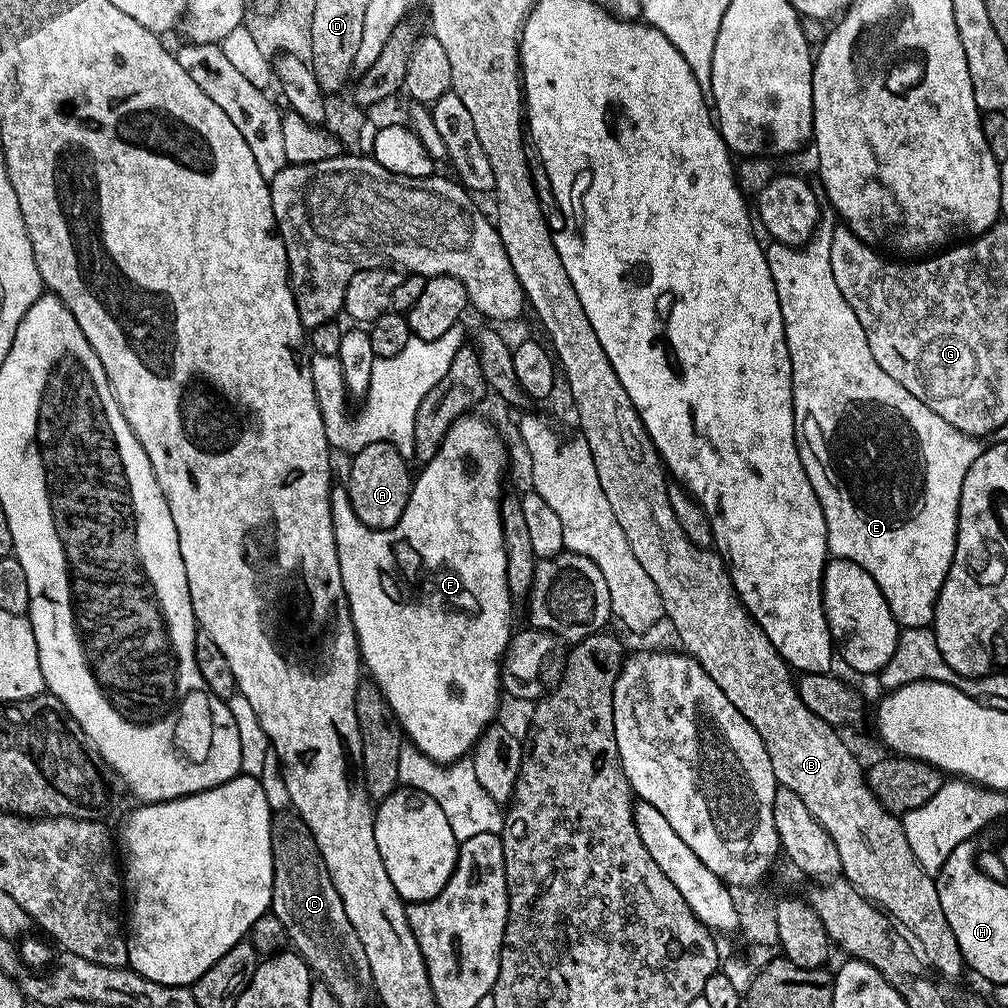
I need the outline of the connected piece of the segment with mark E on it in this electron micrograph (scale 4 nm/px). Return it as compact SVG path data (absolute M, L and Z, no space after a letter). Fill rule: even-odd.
M824 218L804 247L787 248L772 242L766 248L790 350L798 454L826 518L829 553L862 566L878 582L901 629L926 628L936 613L936 599L955 554L962 482L982 444L977 437L950 426L946 418L938 418L930 406L918 402L906 386L898 386L874 362L866 330L842 298L842 290L834 282L834 270L830 270L830 242L836 227Z

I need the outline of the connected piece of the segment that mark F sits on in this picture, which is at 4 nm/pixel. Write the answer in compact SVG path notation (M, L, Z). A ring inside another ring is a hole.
M477 414L460 416L450 426L446 438L442 438L442 446L423 465L424 468L412 481L412 493L406 502L406 510L402 510L402 518L392 528L368 528L356 517L352 503L348 500L348 490L344 486L332 489L332 521L334 522L334 542L338 550L338 566L342 572L342 590L344 600L348 603L348 613L356 631L356 641L360 647L360 659L363 667L370 675L371 683L384 696L388 711L392 713L401 733L410 739L411 747L430 757L435 764L452 764L456 760L465 759L476 747L476 742L489 724L497 719L496 707L502 697L502 681L500 669L504 651L512 638L512 604L514 598L508 593L506 578L506 550L502 538L502 518L500 517L500 483L504 480L504 463L508 460L508 452L500 441L500 436Z

